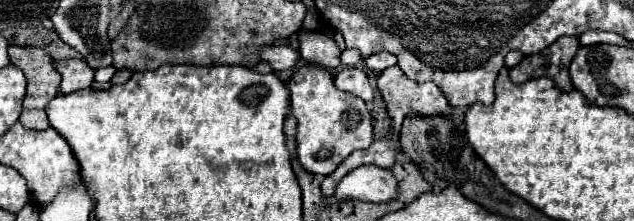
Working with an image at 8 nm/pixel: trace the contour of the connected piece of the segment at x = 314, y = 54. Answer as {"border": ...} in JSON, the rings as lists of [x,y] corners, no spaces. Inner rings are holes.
{"border":[[[299,30],[299,54],[307,62],[323,68],[337,68],[341,64],[339,46],[323,32]]]}

